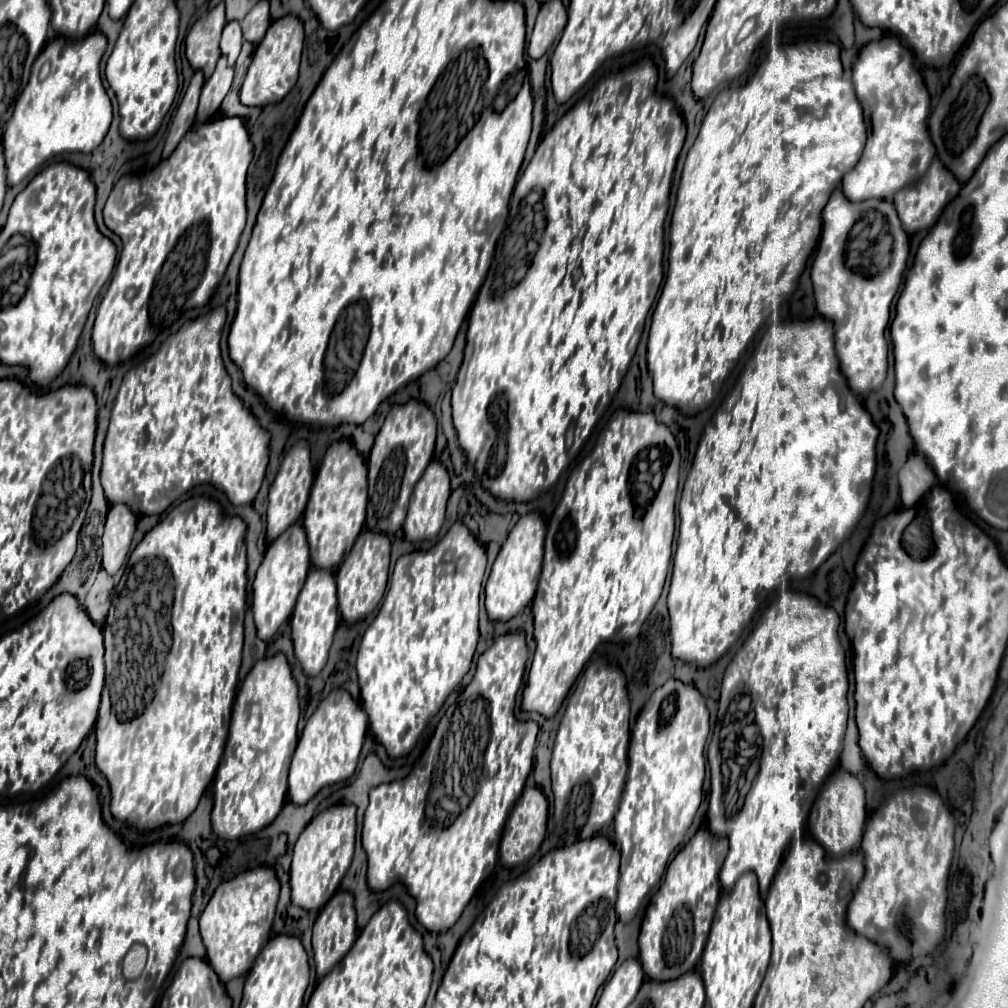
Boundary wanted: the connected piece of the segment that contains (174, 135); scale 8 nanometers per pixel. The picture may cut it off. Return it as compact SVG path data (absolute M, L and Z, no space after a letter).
M196 71L192 81L190 81L190 87L182 99L182 103L178 105L176 109L176 115L170 123L170 131L168 131L168 137L166 137L166 145L164 145L164 151L162 151L162 157L170 157L172 151L178 147L180 139L188 133L188 129L194 125L196 121L196 109L198 109L198 99L200 99L200 89L204 85L204 77L202 77L202 71Z

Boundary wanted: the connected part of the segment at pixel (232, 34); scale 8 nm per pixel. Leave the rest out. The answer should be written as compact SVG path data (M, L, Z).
M232 21L224 27L220 49L222 49L222 55L228 59L228 65L234 67L234 63L240 55L240 49L242 49L242 29L240 29L238 21Z

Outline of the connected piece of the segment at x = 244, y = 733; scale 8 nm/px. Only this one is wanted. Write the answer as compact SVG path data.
M284 655L262 659L236 695L230 735L214 779L212 829L222 839L238 839L268 827L286 803L288 767L298 743L298 685Z

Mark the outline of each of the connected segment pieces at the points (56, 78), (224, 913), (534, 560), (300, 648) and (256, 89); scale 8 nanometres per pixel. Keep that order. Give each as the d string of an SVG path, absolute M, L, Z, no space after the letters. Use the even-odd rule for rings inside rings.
M98 31L90 33L88 37L78 39L78 41L56 37L52 43L46 45L46 49L44 49L46 57L38 59L34 63L30 81L16 101L14 115L8 121L8 127L6 127L6 133L2 139L2 147L4 147L4 155L6 155L6 177L10 179L8 185L22 183L30 173L38 171L54 155L74 153L74 151L90 153L102 143L102 139L108 133L108 127L112 123L110 97L108 97L106 89L102 87L102 77L100 77L100 59L102 59L104 47L106 47L106 37ZM46 59L52 63L50 73L44 81L38 81L38 67L42 67L42 63Z
M258 867L222 883L200 917L200 933L206 957L222 983L242 977L250 971L254 959L270 939L270 929L280 895L280 883L270 867Z
M528 513L520 517L520 521L510 531L502 551L498 553L492 573L486 583L486 611L490 621L510 621L516 617L526 605L532 603L536 595L536 583L542 571L542 557L544 557L544 535L546 525L538 513Z
M312 569L308 573L308 579L306 579L302 591L300 591L296 609L294 609L292 619L290 619L294 653L296 653L298 663L302 665L302 671L308 677L316 677L324 669L338 623L340 623L340 615L338 615L338 599L336 599L334 575L332 575L332 571L324 571L324 569L316 571L316 569Z
M288 15L274 21L252 55L252 63L240 91L240 103L248 107L266 107L280 103L280 99L284 99L298 81L302 47L304 47L304 27L298 17Z

